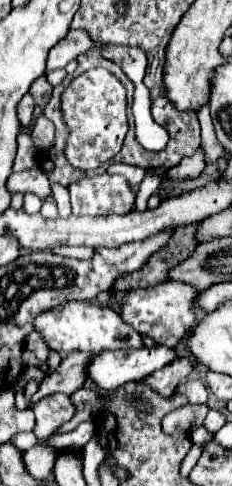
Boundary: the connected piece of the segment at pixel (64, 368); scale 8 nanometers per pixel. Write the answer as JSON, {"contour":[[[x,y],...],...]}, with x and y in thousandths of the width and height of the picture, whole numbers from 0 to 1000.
{"contour":[[[293,726],[267,747],[250,751],[241,763],[207,767],[164,805],[138,813],[129,829],[164,829],[172,821],[233,813],[233,809],[284,809],[310,813],[328,800],[345,800],[362,792],[362,776],[353,776],[353,755],[371,755],[371,739],[388,739],[388,730],[353,730],[353,726]]]}

